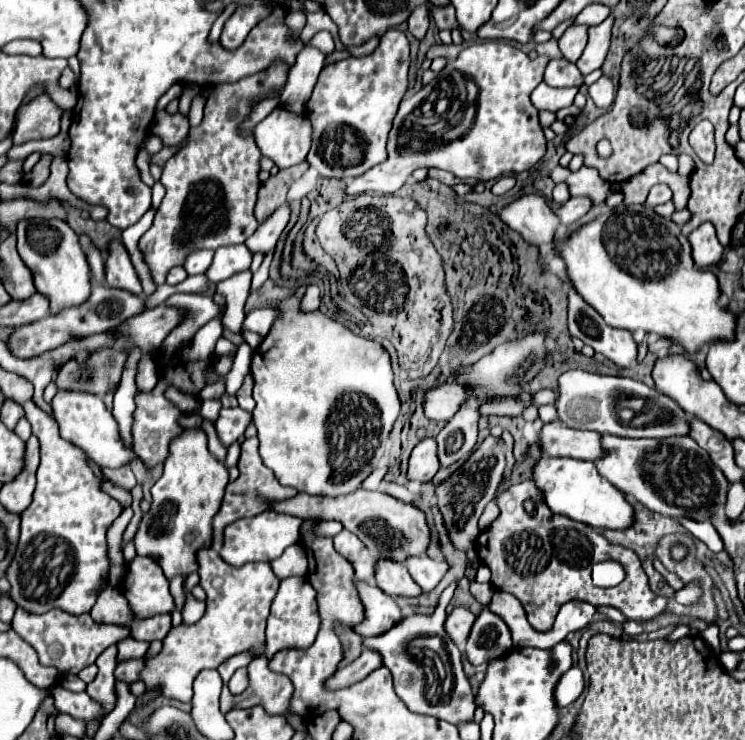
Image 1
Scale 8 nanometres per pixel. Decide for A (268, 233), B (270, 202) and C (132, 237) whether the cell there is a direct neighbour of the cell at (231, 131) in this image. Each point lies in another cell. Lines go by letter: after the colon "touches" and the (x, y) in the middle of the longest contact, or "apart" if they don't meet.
A: touches (252, 232)
B: touches (255, 203)
C: touches (143, 252)

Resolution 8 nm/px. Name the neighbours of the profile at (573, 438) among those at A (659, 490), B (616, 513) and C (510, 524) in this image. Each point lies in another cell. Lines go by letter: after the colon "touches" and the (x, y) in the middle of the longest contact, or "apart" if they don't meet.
A: touches (600, 449)
B: touches (572, 457)
C: apart

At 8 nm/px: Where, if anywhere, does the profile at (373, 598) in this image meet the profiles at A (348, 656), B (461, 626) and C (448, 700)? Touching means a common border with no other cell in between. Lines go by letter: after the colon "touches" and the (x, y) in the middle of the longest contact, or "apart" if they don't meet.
A: touches (357, 633)
B: apart
C: touches (386, 629)

